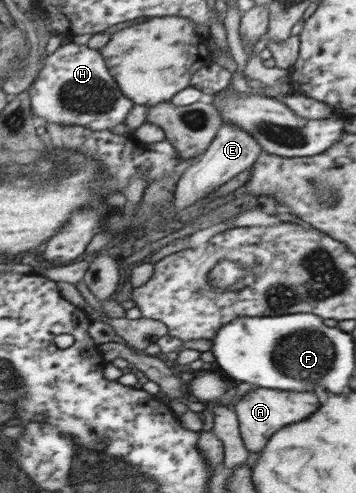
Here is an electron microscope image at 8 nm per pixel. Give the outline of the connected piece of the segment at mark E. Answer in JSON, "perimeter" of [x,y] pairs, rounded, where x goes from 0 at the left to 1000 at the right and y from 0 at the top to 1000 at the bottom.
{"perimeter":[[[632,247],[610,266],[581,304],[562,312],[497,367],[486,414],[497,424],[537,418],[559,402],[581,400],[598,385],[649,365],[685,345],[705,343],[733,310],[733,296],[702,272]]]}

